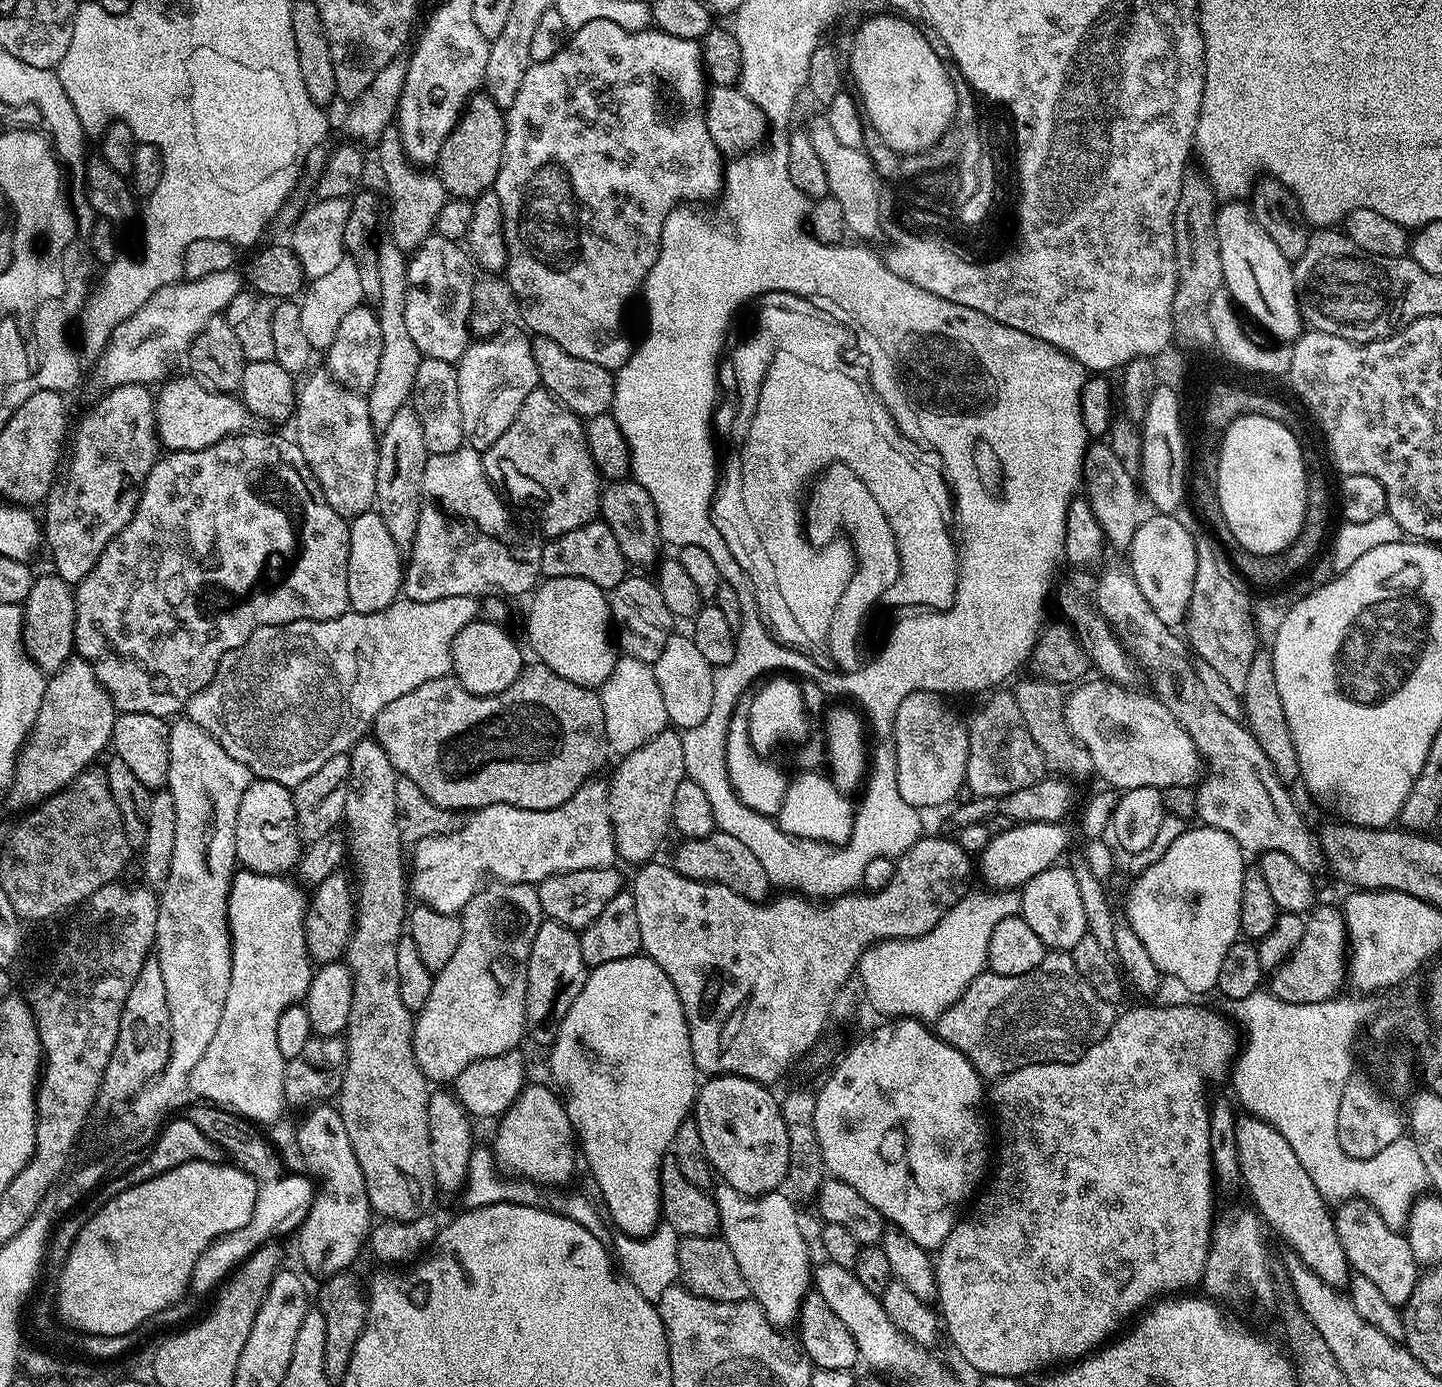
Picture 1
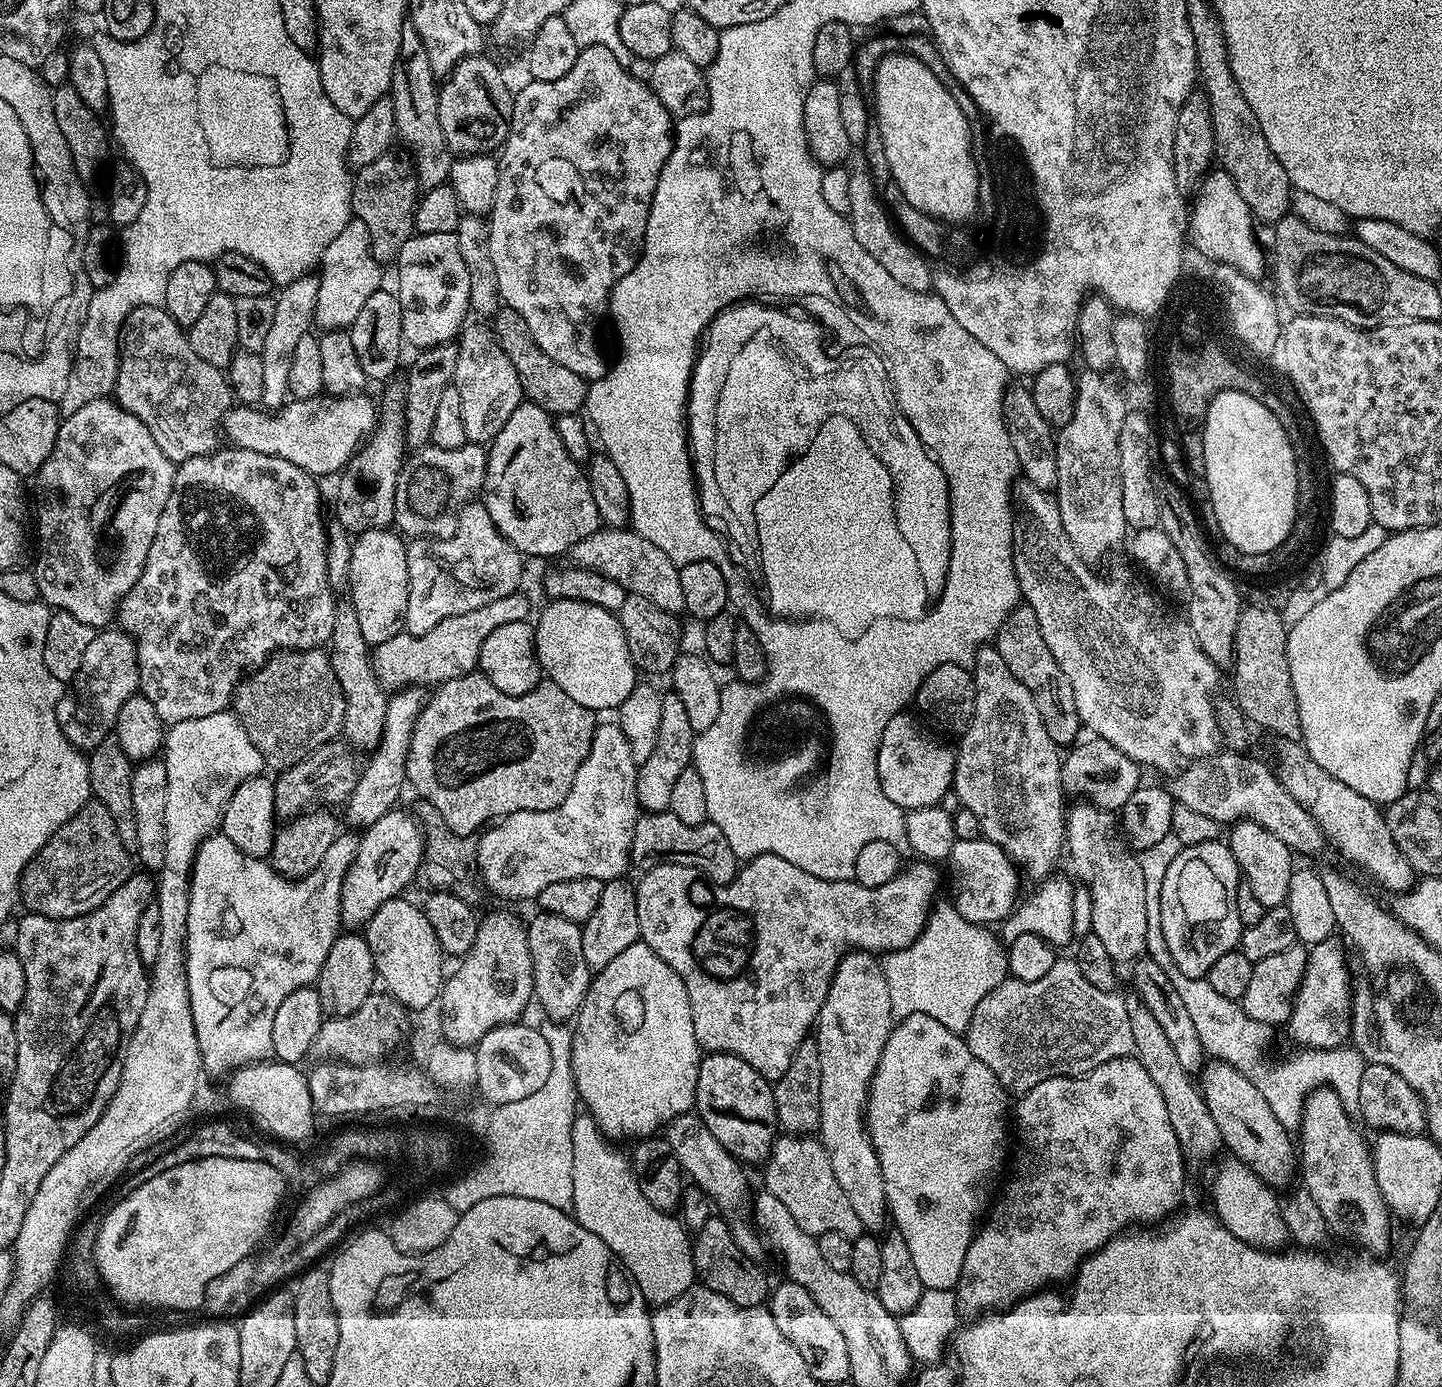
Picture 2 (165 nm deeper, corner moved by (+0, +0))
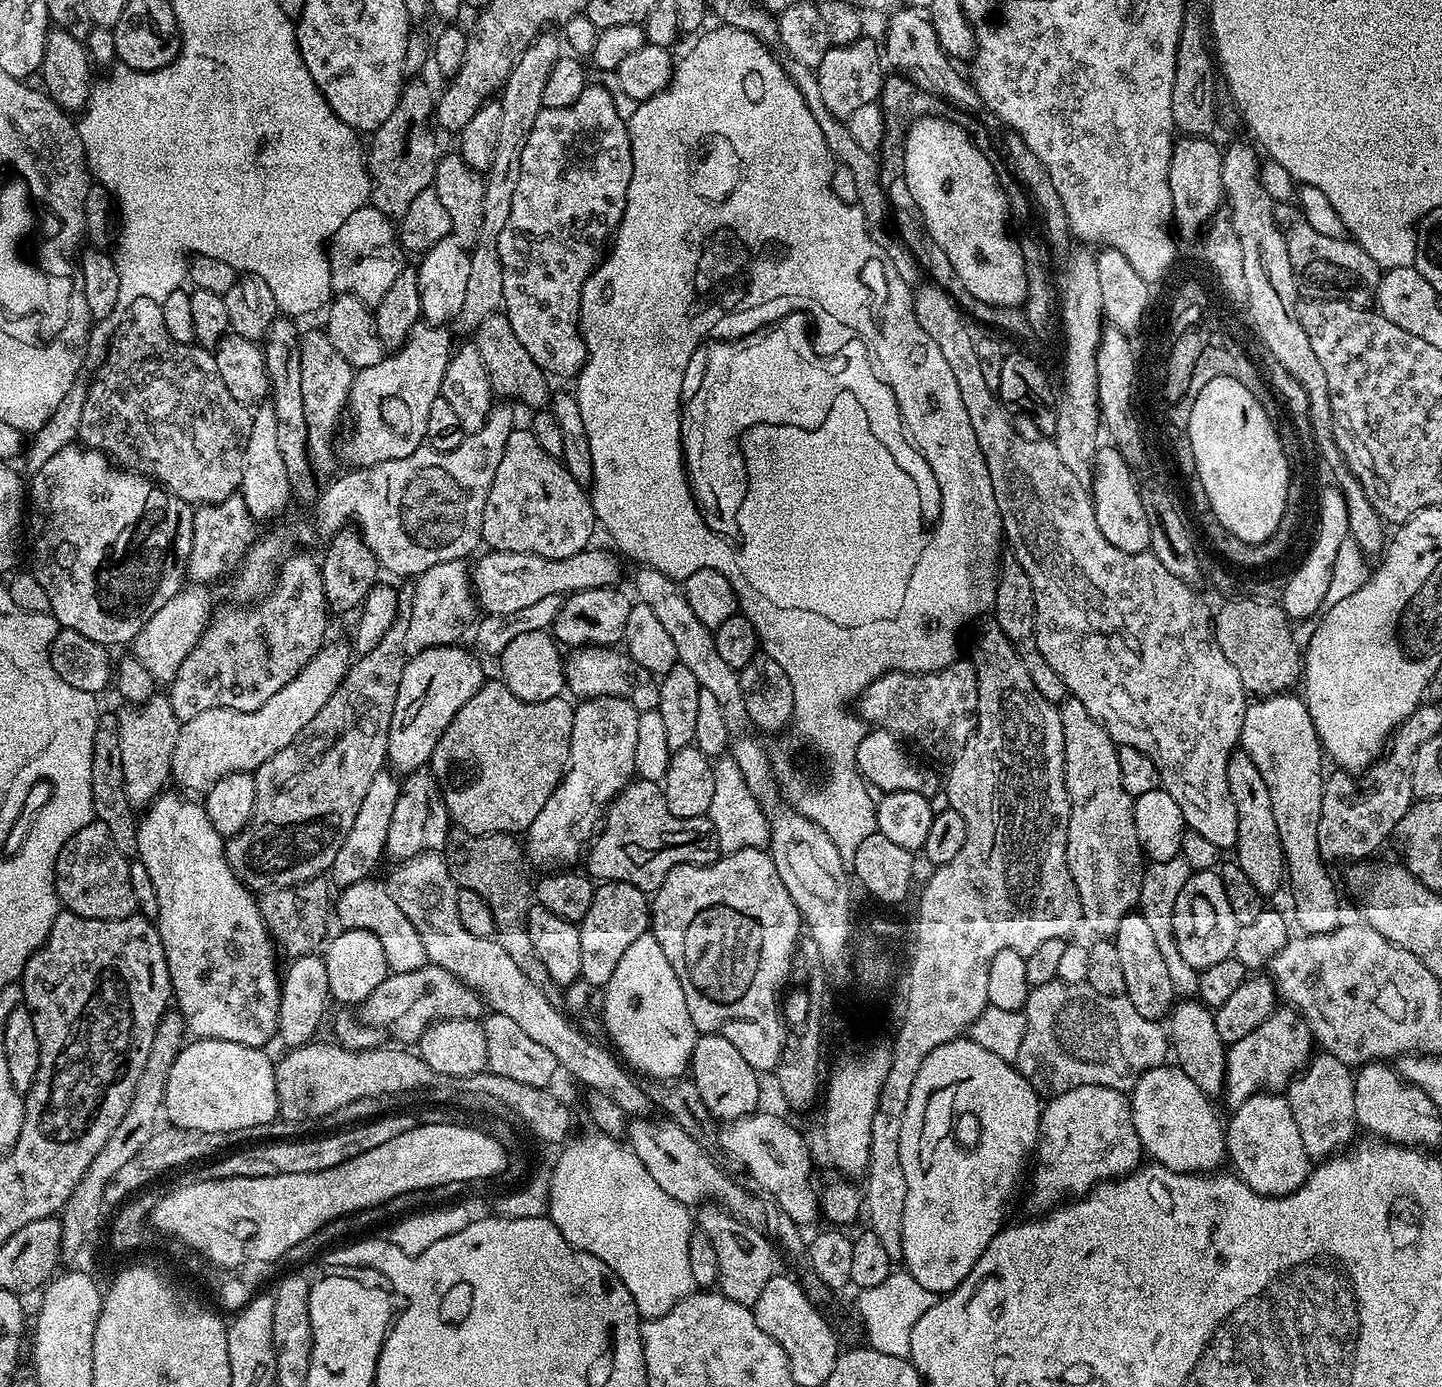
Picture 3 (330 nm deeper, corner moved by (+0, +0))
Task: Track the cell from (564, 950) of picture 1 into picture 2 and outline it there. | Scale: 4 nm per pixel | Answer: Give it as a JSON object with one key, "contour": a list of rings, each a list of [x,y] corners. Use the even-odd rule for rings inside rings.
{"contour":[[[537,911],[535,915],[526,924],[532,959],[534,1000],[540,1003],[547,1019],[568,1022],[579,1012],[594,975],[592,969],[586,966],[586,957],[582,954],[581,925],[549,912]]]}

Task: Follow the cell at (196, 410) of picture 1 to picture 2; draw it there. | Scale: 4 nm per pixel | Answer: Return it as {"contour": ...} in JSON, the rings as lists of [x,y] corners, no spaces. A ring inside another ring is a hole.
{"contour":[[[321,394],[305,400],[292,398],[277,412],[261,410],[256,406],[236,406],[225,416],[222,432],[223,435],[224,432],[228,435],[227,443],[229,445],[254,450],[258,454],[270,454],[278,458],[286,458],[286,462],[294,462],[294,466],[306,470],[311,476],[317,478],[332,475],[335,477],[343,472],[344,468],[351,462],[352,457],[359,453],[362,445],[371,436],[372,429],[376,426],[377,405],[374,400],[364,395],[330,396]]]}

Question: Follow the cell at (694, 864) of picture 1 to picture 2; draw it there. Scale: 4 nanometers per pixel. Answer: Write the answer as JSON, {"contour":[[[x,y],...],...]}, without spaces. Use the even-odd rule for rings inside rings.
{"contour":[[[644,812],[634,826],[634,842],[630,846],[630,864],[633,869],[647,870],[663,864],[690,866],[704,875],[710,884],[727,884],[735,878],[738,871],[736,855],[726,842],[726,834],[711,822],[698,826],[686,826],[678,822],[672,812]]]}

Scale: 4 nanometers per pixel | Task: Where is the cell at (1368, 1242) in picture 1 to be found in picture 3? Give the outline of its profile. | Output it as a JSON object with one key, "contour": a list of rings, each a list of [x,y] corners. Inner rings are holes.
{"contour":[[[1327,1054],[1313,1055],[1288,1084],[1286,1099],[1294,1114],[1294,1122],[1298,1122],[1298,1134],[1302,1134],[1302,1146],[1306,1146],[1306,1154],[1313,1161],[1320,1162],[1327,1157],[1335,1156],[1353,1143],[1352,1135],[1358,1132],[1358,1125],[1354,1114],[1354,1072],[1349,1065]]]}

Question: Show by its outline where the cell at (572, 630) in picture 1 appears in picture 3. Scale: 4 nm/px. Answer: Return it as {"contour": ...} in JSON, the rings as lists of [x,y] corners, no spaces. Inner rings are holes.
{"contour":[[[587,645],[577,649],[565,661],[565,687],[573,697],[592,699],[594,697],[622,697],[639,712],[657,711],[660,707],[660,687],[652,674],[645,668],[636,668],[627,653],[612,654],[606,646]]]}

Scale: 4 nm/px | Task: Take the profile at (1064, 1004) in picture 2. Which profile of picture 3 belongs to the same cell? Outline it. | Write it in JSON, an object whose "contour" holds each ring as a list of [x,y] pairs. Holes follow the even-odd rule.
{"contour":[[[1058,979],[1046,982],[1042,986],[1031,989],[1028,993],[1028,1000],[1025,1002],[1022,1014],[1026,1018],[1026,1034],[1022,1038],[1022,1046],[1018,1050],[1014,1061],[1015,1068],[1029,1081],[1040,1094],[1045,1094],[1049,1097],[1062,1094],[1066,1090],[1074,1090],[1078,1086],[1106,1086],[1113,1088],[1122,1093],[1127,1093],[1138,1082],[1138,1078],[1146,1070],[1157,1068],[1159,1064],[1165,1063],[1170,1056],[1170,1041],[1168,1033],[1157,1021],[1150,1018],[1142,1018],[1142,1014],[1138,1014],[1138,1010],[1134,1010],[1134,1006],[1129,1002],[1127,996],[1103,996],[1098,994],[1098,990],[1094,990],[1087,984],[1064,984]]]}

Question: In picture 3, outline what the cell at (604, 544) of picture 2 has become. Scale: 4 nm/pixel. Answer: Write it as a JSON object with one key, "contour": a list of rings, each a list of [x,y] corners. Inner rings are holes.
{"contour":[[[589,546],[583,552],[570,554],[570,558],[542,558],[538,554],[522,554],[521,552],[497,552],[485,551],[485,556],[477,562],[476,568],[471,569],[472,590],[477,605],[490,616],[512,616],[518,610],[524,610],[526,606],[534,606],[547,596],[567,597],[573,592],[590,590],[591,588],[610,588],[619,585],[620,564],[604,548]]]}

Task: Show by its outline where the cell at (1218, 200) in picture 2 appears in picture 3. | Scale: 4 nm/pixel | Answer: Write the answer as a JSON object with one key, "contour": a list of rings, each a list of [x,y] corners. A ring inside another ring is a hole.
{"contour":[[[1184,136],[1175,141],[1170,158],[1172,219],[1175,231],[1179,235],[1181,232],[1188,240],[1194,239],[1196,235],[1197,239],[1225,203],[1226,197],[1222,186],[1223,161],[1221,145],[1216,145],[1212,138]]]}

